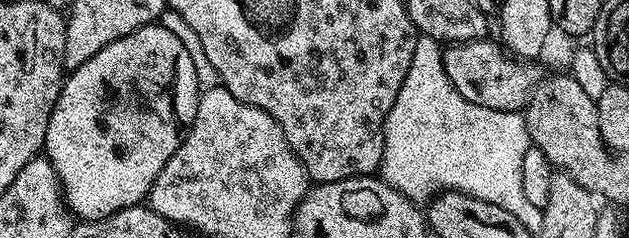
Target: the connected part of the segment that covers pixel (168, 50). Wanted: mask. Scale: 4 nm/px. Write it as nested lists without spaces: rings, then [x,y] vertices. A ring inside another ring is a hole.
[[[160,24],[144,26],[111,44],[107,44],[107,48],[95,52],[95,56],[91,56],[91,60],[87,60],[87,64],[71,71],[61,86],[61,95],[51,112],[51,120],[47,124],[47,136],[43,147],[44,157],[48,158],[61,181],[61,192],[65,196],[66,207],[76,217],[78,214],[78,219],[100,220],[123,208],[142,205],[148,199],[149,189],[155,184],[155,176],[159,176],[159,172],[163,172],[163,164],[167,164],[167,160],[171,160],[171,156],[175,156],[183,137],[182,128],[188,128],[195,120],[198,97],[199,87],[195,64],[191,64],[191,56],[187,56],[187,48],[183,48],[183,44],[179,44],[177,37],[171,36],[171,32],[167,32],[167,28],[163,28]]]

